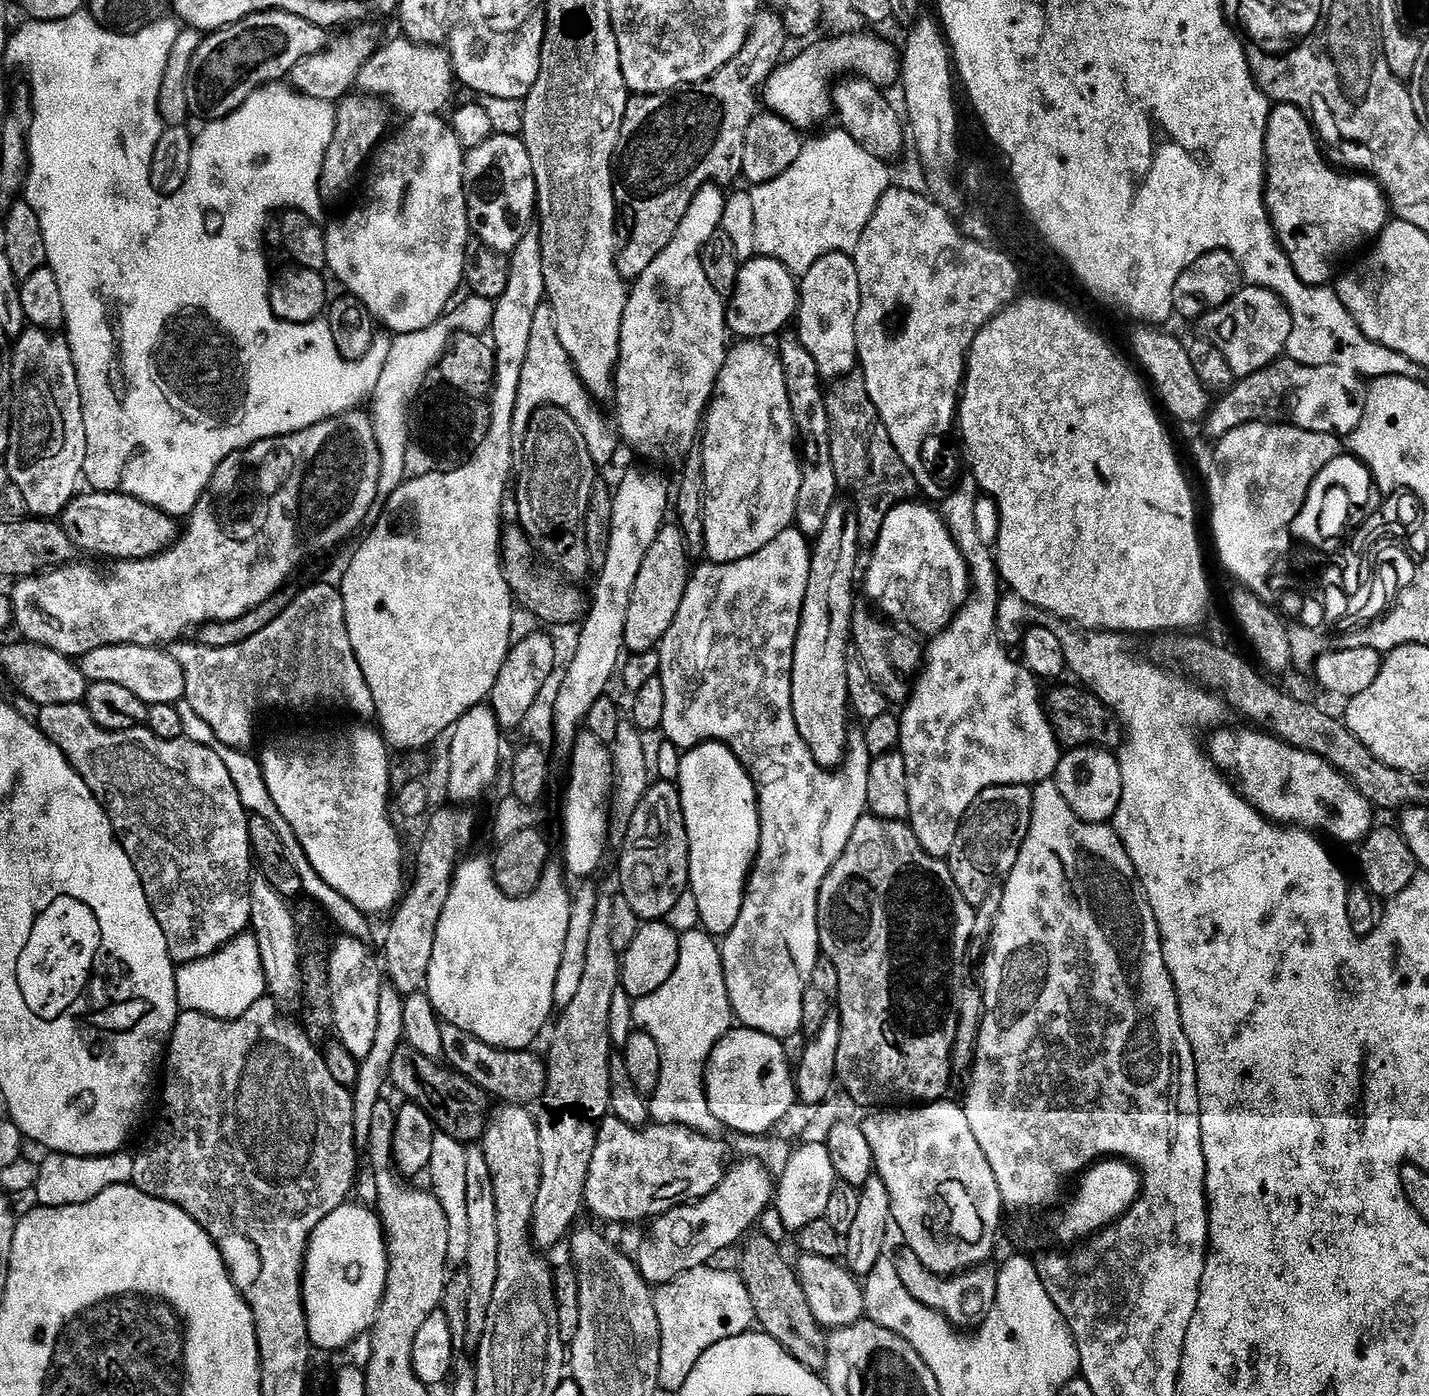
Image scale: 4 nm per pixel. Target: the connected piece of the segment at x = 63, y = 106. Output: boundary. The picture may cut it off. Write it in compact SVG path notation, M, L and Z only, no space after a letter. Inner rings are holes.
M84 10L64 20L32 20L9 35L7 59L24 68L25 74L32 79L32 125L28 131L30 167L22 196L34 210L34 214L38 214L42 238L46 238L47 267L52 269L54 278L58 278L58 290L62 293L64 328L74 358L86 422L83 479L87 483L89 480L91 487L97 492L121 492L124 496L132 496L143 504L159 508L170 517L188 518L199 500L205 499L215 470L228 455L243 453L263 440L278 440L281 436L301 432L322 423L323 420L331 420L333 416L342 416L346 412L359 409L363 405L360 403L363 400L365 403L371 397L374 386L378 386L382 363L370 364L367 359L354 362L344 360L334 344L329 325L323 319L304 324L304 332L288 332L288 350L286 344L282 350L280 342L276 352L276 342L272 340L276 340L276 330L280 330L280 326L276 328L276 323L280 320L274 314L268 316L271 298L264 300L264 269L270 266L270 260L264 257L264 227L268 224L268 215L276 211L279 213L295 210L304 212L315 222L323 221L326 204L320 199L320 175L326 150L330 150L330 142L336 129L335 103L303 96L284 82L266 84L250 94L250 98L246 98L246 102L237 112L221 120L211 121L205 127L208 129L198 136L198 142L193 143L190 172L180 192L161 194L148 188L148 160L152 160L152 144L156 144L156 136L160 136L158 94L162 90L166 66L170 62L174 46L181 39L181 25L175 19L172 20L158 19L140 32L131 34L121 34L105 28ZM254 330L262 330L262 334L266 334L266 342L262 348L258 348L258 338L254 342Z

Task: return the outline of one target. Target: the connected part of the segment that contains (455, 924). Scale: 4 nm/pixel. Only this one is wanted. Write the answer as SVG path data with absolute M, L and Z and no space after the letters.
M484 856L467 860L465 859L457 867L456 877L452 880L450 898L446 900L446 910L442 910L442 918L438 922L438 934L434 938L434 954L430 954L426 993L436 1015L443 1023L458 1026L458 1030L470 1034L474 1039L481 1040L492 1048L503 1048L505 1052L528 1050L539 1038L540 1031L547 1026L548 1019L550 1024L554 1016L554 986L558 982L558 966L562 966L562 954L566 950L566 930L570 930L572 900L556 900L556 912L552 912L552 904L544 904L544 900L540 900L540 904L532 904L528 899L515 901L496 884L494 864L489 857L489 861Z

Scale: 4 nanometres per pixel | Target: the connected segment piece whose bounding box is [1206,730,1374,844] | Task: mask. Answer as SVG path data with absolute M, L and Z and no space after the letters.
M1224 731L1213 735L1217 736L1212 745L1207 745L1207 755L1221 773L1237 772L1240 775L1238 788L1243 799L1261 816L1280 826L1325 832L1340 844L1356 844L1371 830L1374 805L1347 776L1327 761L1311 752L1291 748L1271 735L1244 732L1239 736L1236 732Z

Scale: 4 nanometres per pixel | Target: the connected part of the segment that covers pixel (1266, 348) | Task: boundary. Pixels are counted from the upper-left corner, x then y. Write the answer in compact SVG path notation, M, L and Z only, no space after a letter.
M1251 286L1244 290L1242 296L1237 295L1229 303L1230 312L1210 336L1211 344L1230 364L1233 377L1240 380L1258 374L1282 358L1294 335L1291 314L1277 295Z

